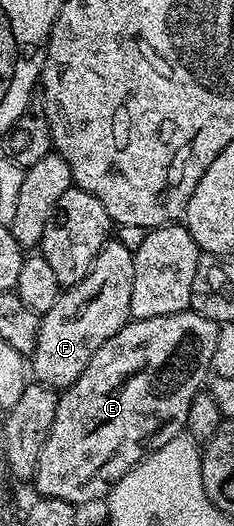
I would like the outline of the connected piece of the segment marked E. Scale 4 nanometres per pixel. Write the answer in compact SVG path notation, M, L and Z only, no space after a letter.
M186 311L175 315L163 315L155 319L130 320L118 333L111 335L111 339L107 339L107 343L103 343L103 347L99 347L99 351L95 351L95 355L91 355L91 363L87 363L83 375L79 375L76 383L70 385L58 396L57 406L55 407L55 423L51 423L47 443L43 443L39 463L33 473L32 484L37 485L38 494L41 497L63 499L67 503L78 507L84 507L88 501L97 501L100 497L101 500L108 498L109 492L113 489L113 484L119 479L123 479L123 475L127 475L127 471L134 469L144 459L145 454L153 453L159 447L163 447L163 443L171 443L171 439L178 437L185 429L187 407L191 403L191 399L206 384L211 355L215 355L218 332L218 322L208 321L203 315Z

